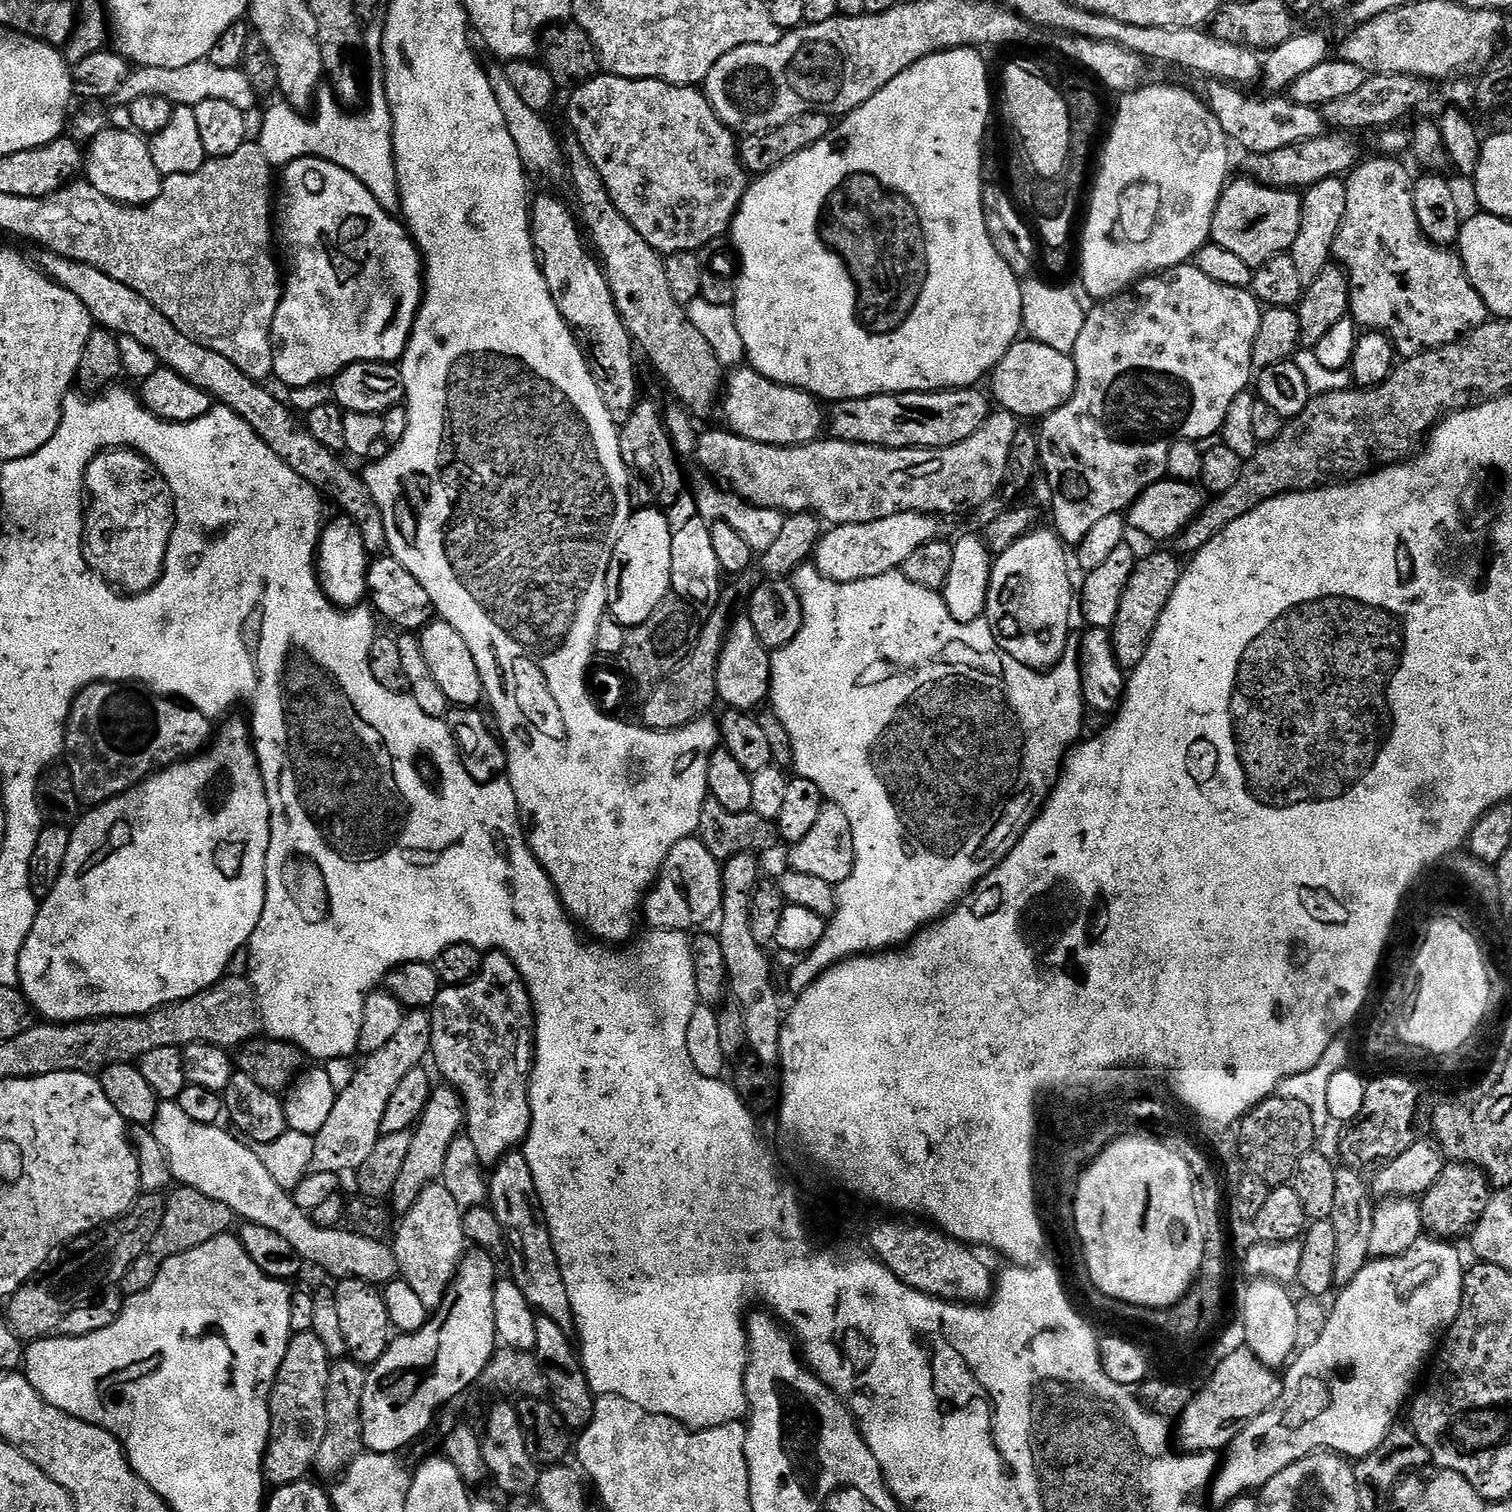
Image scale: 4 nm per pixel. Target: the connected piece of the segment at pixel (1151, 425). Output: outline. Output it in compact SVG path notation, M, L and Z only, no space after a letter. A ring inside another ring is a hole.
M1191 263L1182 264L1179 268L1170 268L1167 272L1145 276L1136 281L1127 292L1113 296L1095 305L1096 309L1089 311L1084 318L1082 334L1078 334L1078 346L1070 353L1076 367L1076 385L1074 394L1058 410L1043 417L1039 421L1038 439L1040 442L1040 463L1042 476L1048 479L1048 488L1052 491L1052 516L1056 519L1054 525L1061 541L1065 545L1075 546L1090 534L1090 526L1095 526L1102 518L1115 512L1123 513L1131 508L1144 489L1149 488L1156 480L1168 476L1168 455L1170 446L1176 440L1194 440L1208 442L1219 433L1224 425L1226 410L1230 410L1230 402L1238 398L1238 394L1249 391L1254 380L1252 366L1252 351L1254 350L1254 334L1258 334L1258 322L1262 305L1251 291L1246 288L1222 286L1222 282L1214 282L1214 278L1206 278L1202 270Z

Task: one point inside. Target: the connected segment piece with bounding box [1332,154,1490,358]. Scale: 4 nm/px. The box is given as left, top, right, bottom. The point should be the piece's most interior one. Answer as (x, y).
(1418, 294)

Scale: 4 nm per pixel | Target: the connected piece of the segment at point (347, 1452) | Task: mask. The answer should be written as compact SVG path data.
M340 1358L330 1370L330 1379L326 1381L326 1426L328 1434L322 1438L322 1446L316 1455L317 1473L324 1476L339 1477L365 1451L364 1435L360 1426L360 1406L362 1390L366 1390L368 1377L365 1365L351 1358Z

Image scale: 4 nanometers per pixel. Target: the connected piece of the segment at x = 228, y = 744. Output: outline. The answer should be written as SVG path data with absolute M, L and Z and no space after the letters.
M227 720L223 721L225 724L221 728L219 725L214 739L199 756L190 756L186 760L179 760L177 764L172 764L169 768L163 768L161 772L152 773L141 784L135 784L133 788L110 798L105 804L89 807L75 821L74 827L71 829L70 850L66 850L66 862L62 862L62 874L58 874L58 882L54 882L52 893L39 901L34 926L30 930L24 943L24 949L18 958L18 987L24 993L25 1000L31 1004L32 1011L37 1017L54 1024L76 1024L80 1020L101 1020L107 1016L144 1016L147 1012L153 1012L155 1008L164 1008L168 1004L190 998L224 979L227 964L230 962L230 958L234 957L234 952L239 947L247 945L251 940L254 930L258 926L258 918L262 918L262 910L266 902L266 854L270 850L270 802L266 798L264 779L256 761L256 750L252 746L252 733L249 725L245 721L243 724L240 720Z

